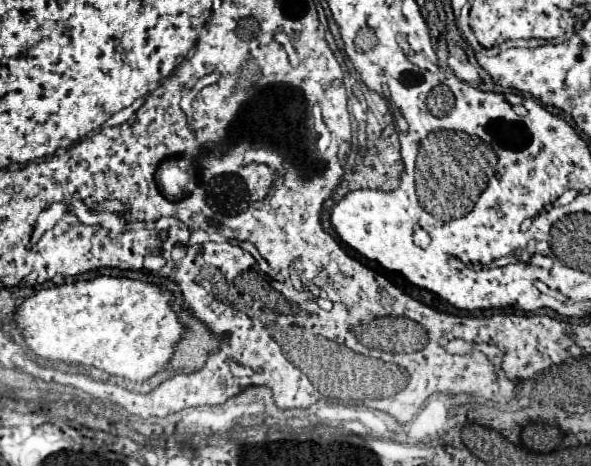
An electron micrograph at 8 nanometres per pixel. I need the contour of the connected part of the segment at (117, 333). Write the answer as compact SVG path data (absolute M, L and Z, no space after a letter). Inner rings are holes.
M98 276L88 282L74 282L64 284L62 288L34 292L14 314L14 320L20 328L24 328L24 336L30 350L40 358L96 366L110 372L112 376L124 376L134 382L144 382L166 366L166 362L174 354L176 338L186 334L186 328L178 322L178 316L174 314L168 300L170 294L154 284L130 278Z

